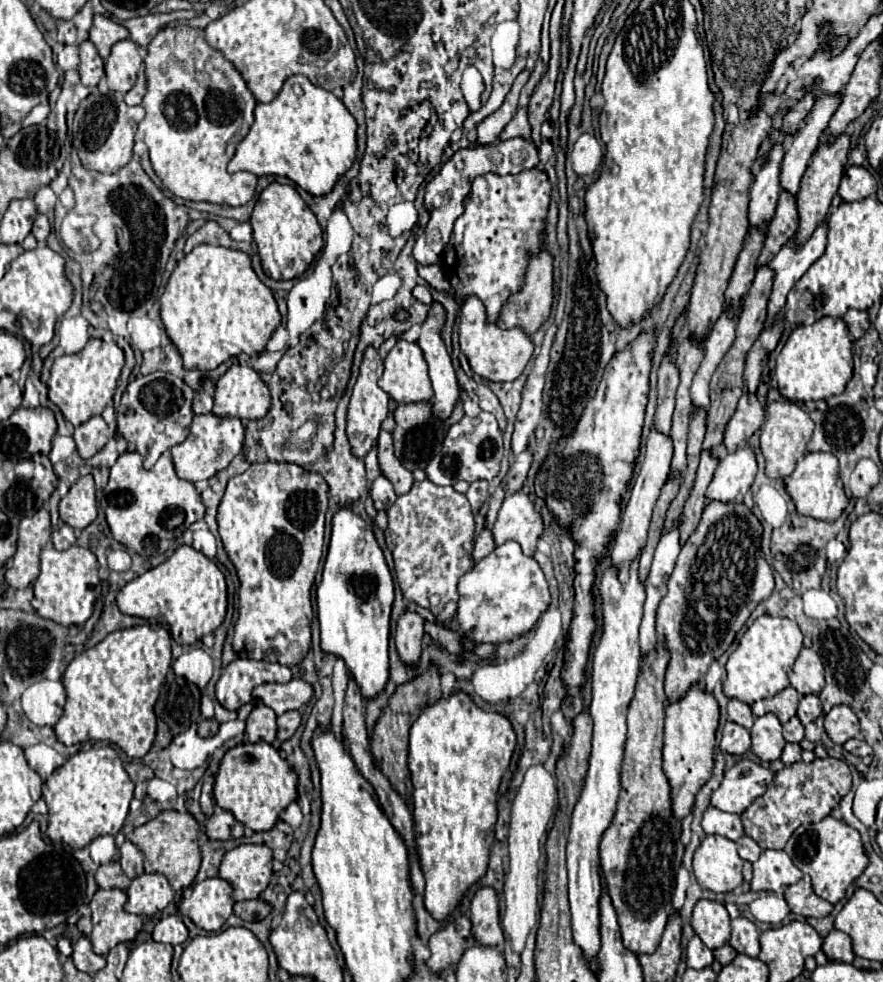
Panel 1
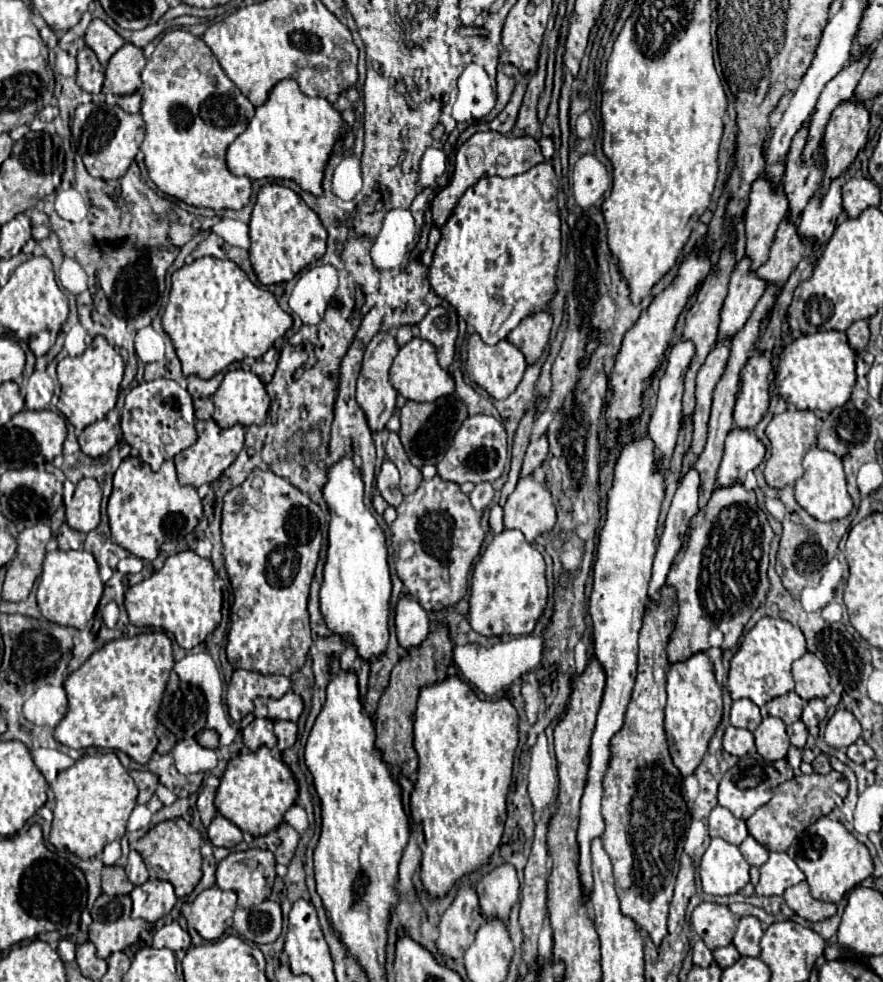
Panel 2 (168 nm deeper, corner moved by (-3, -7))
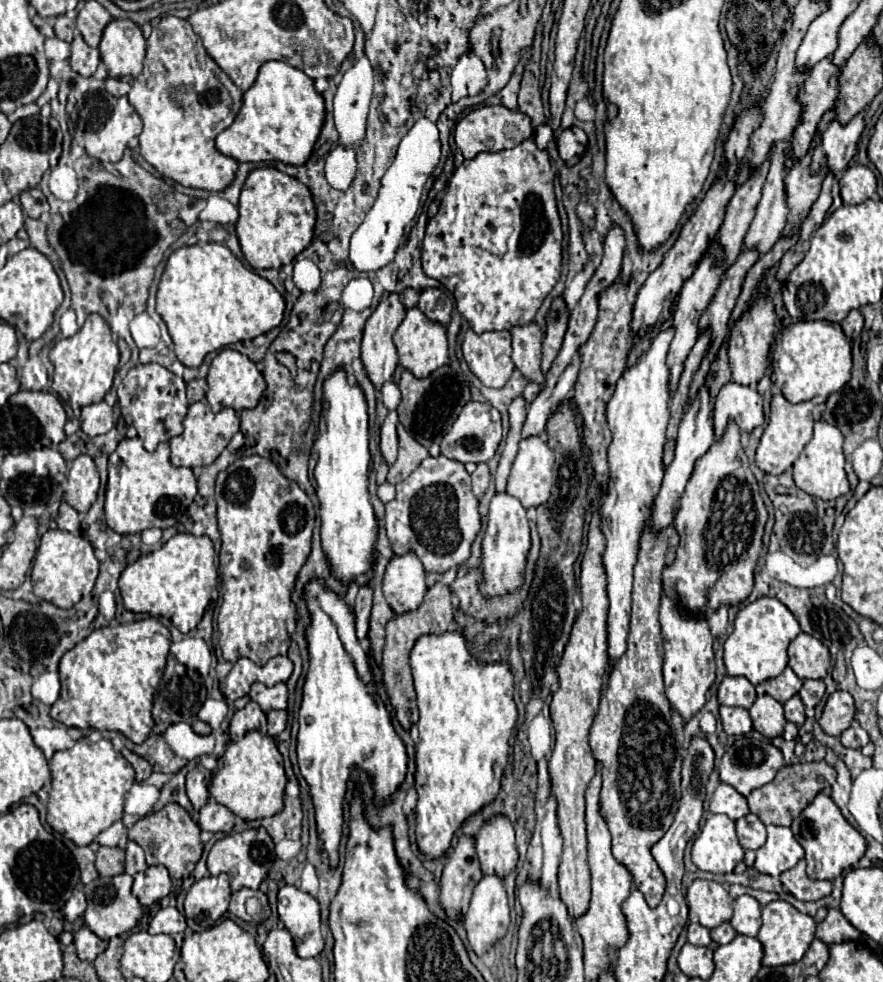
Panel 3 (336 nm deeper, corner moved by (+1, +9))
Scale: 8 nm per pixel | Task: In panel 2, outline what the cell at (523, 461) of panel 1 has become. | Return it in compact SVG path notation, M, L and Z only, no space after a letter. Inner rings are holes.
M542 436L538 442L532 442L526 450L526 456L524 456L524 466L522 466L522 476L528 476L532 474L546 458L548 454L548 442L546 438Z

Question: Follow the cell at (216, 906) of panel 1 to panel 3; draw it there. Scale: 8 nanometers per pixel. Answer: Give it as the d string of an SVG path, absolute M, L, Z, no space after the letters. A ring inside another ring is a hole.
M206 876L192 884L186 894L184 910L202 928L210 928L222 918L230 902L230 882L228 876Z

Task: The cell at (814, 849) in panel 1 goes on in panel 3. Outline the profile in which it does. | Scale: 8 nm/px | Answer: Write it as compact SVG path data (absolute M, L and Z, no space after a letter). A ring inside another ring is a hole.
M822 792L814 798L812 804L808 804L800 812L800 816L792 822L790 828L806 852L808 878L812 878L812 880L838 878L846 868L854 866L866 852L866 838L854 826L850 826L850 822L842 816L842 812L834 804L834 800Z

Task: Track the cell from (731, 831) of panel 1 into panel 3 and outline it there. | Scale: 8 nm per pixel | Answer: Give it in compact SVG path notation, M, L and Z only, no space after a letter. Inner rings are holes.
M720 784L710 800L710 812L714 814L726 814L728 818L732 820L738 820L742 816L746 816L750 810L748 810L748 804L746 804L746 798L742 794L738 794L730 784Z

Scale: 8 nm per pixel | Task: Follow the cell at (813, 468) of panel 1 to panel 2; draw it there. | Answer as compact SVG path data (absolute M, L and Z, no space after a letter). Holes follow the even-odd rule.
M812 448L804 456L802 466L804 466L804 476L796 480L796 488L794 488L796 502L812 518L816 518L820 522L834 522L834 520L846 518L850 514L850 510L852 510L852 498L846 492L846 476L844 476L842 460L838 456L834 456L832 452Z

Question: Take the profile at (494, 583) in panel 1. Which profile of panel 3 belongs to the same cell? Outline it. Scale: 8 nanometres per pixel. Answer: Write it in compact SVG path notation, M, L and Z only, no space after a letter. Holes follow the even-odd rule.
M496 492L490 502L488 514L488 528L482 542L482 592L488 596L500 596L510 590L520 588L522 584L522 568L526 560L526 552L530 548L530 526L526 518L526 510L518 498L510 496L508 492Z

